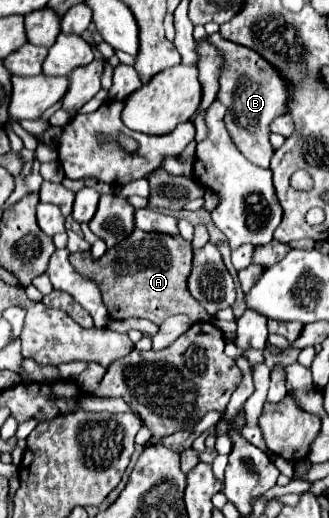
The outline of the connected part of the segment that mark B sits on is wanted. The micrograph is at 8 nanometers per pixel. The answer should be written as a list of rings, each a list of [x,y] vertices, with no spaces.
[[[212,34],[208,40],[216,48],[220,48],[224,56],[218,100],[230,102],[228,114],[224,118],[228,132],[232,134],[232,140],[236,142],[238,150],[246,156],[246,160],[250,160],[260,168],[268,168],[274,152],[268,142],[270,136],[268,126],[276,116],[286,114],[288,86],[284,86],[284,78],[280,78],[280,74],[276,74],[276,70],[272,70],[272,66],[268,66],[268,62],[264,62],[264,58],[260,58],[260,54],[256,54],[254,50],[248,50],[246,46],[240,44],[232,44],[224,40],[220,34]]]

